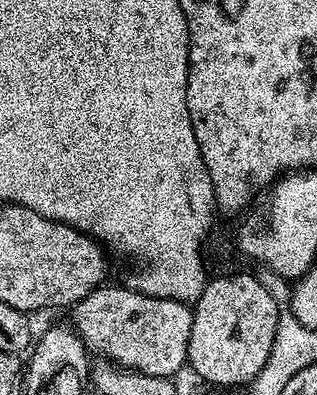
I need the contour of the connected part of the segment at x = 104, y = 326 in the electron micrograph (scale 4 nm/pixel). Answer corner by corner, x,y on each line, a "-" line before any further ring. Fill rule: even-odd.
101,285
89,293
84,300
71,308
71,326
84,342
89,352
97,351
109,364
126,371
137,371
163,379
173,377
188,361
190,329
192,328
192,307
173,299
151,299
131,286
108,287

